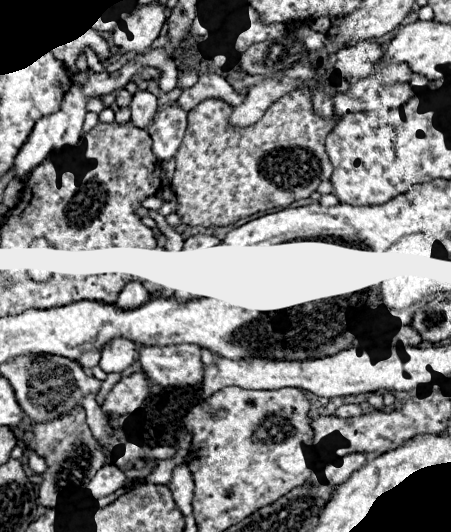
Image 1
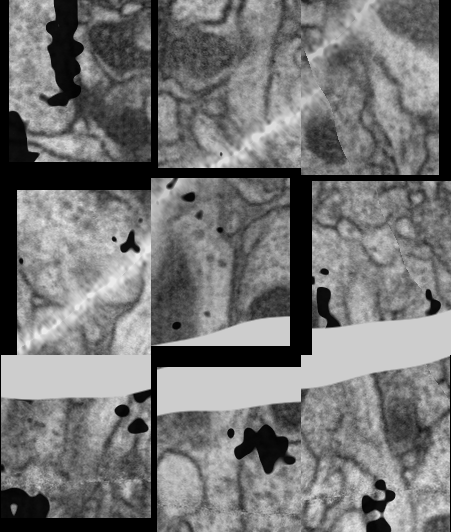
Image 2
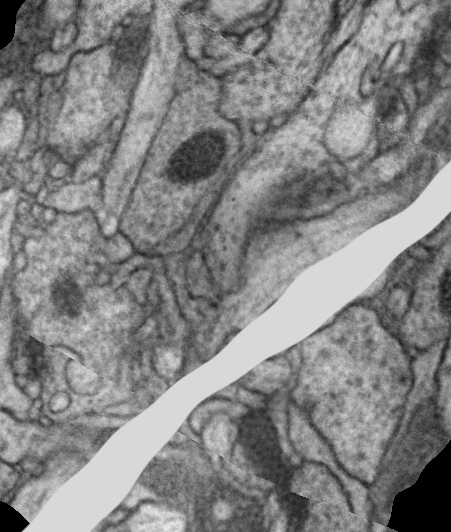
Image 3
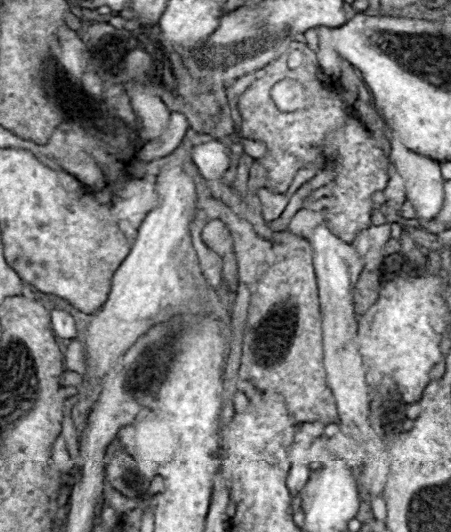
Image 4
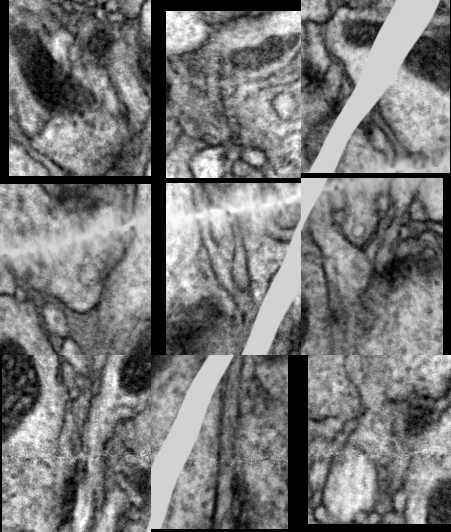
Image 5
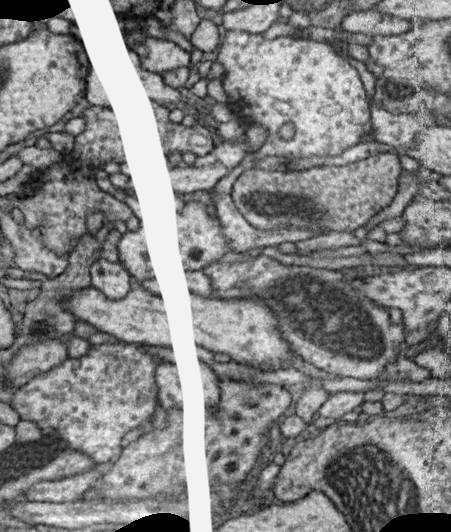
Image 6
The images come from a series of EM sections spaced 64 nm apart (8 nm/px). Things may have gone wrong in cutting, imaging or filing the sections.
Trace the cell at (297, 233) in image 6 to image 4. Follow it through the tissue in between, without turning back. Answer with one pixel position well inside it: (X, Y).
(254, 255)

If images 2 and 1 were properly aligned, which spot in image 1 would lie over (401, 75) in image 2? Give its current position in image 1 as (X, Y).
(28, 124)

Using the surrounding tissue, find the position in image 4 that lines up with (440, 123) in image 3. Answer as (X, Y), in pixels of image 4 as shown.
(76, 489)

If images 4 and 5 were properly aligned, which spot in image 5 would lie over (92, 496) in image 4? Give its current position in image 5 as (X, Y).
(95, 491)

